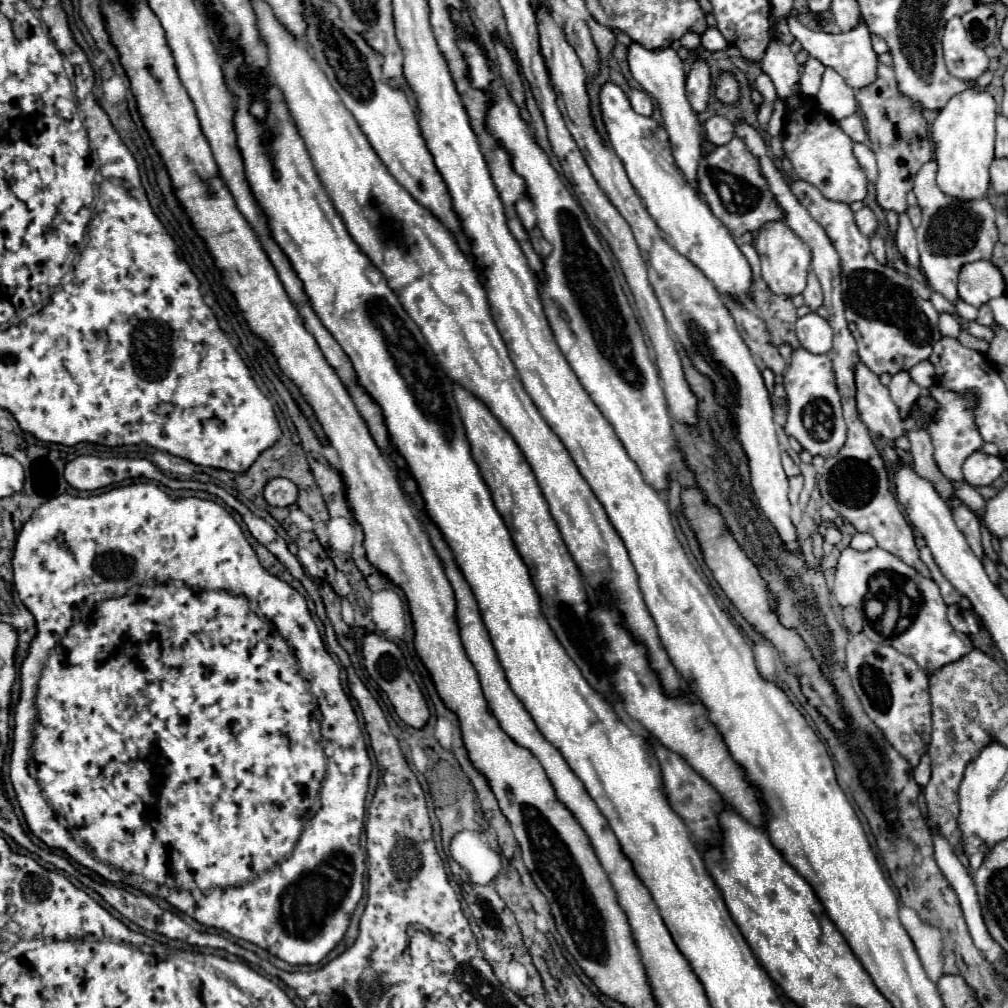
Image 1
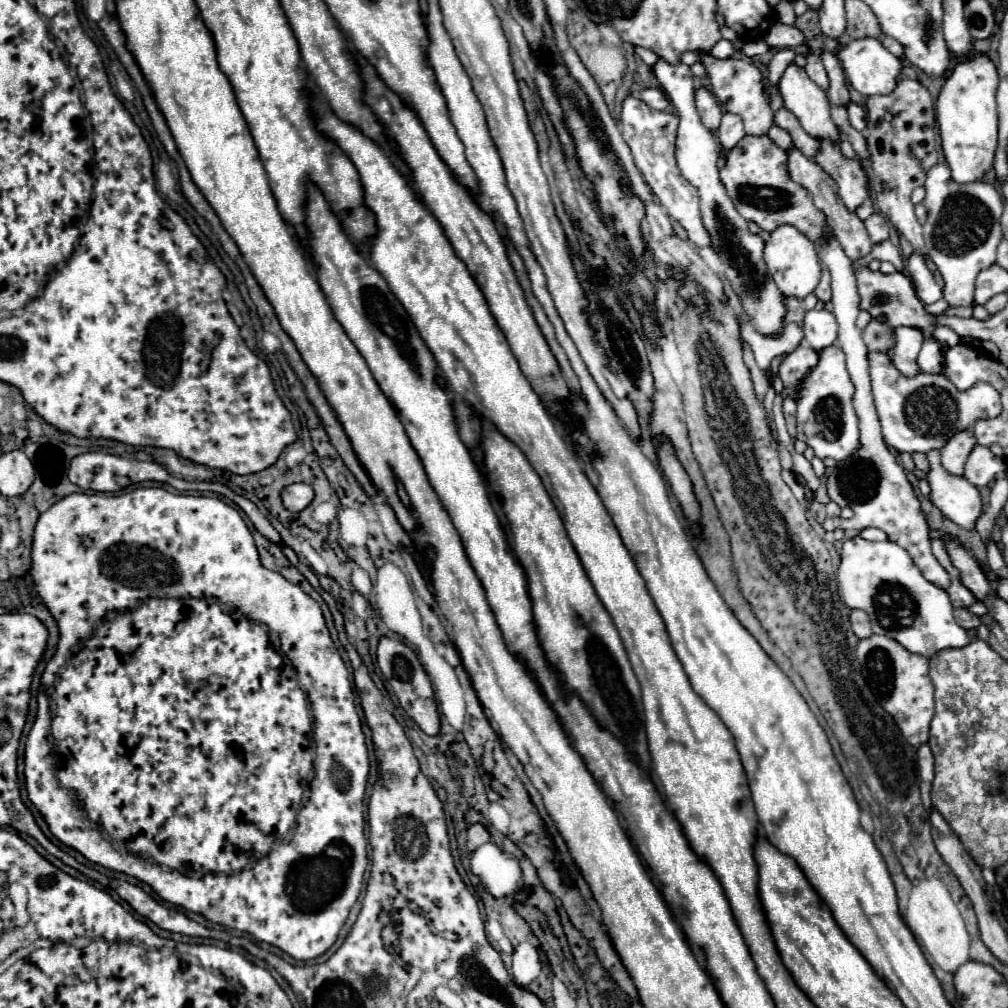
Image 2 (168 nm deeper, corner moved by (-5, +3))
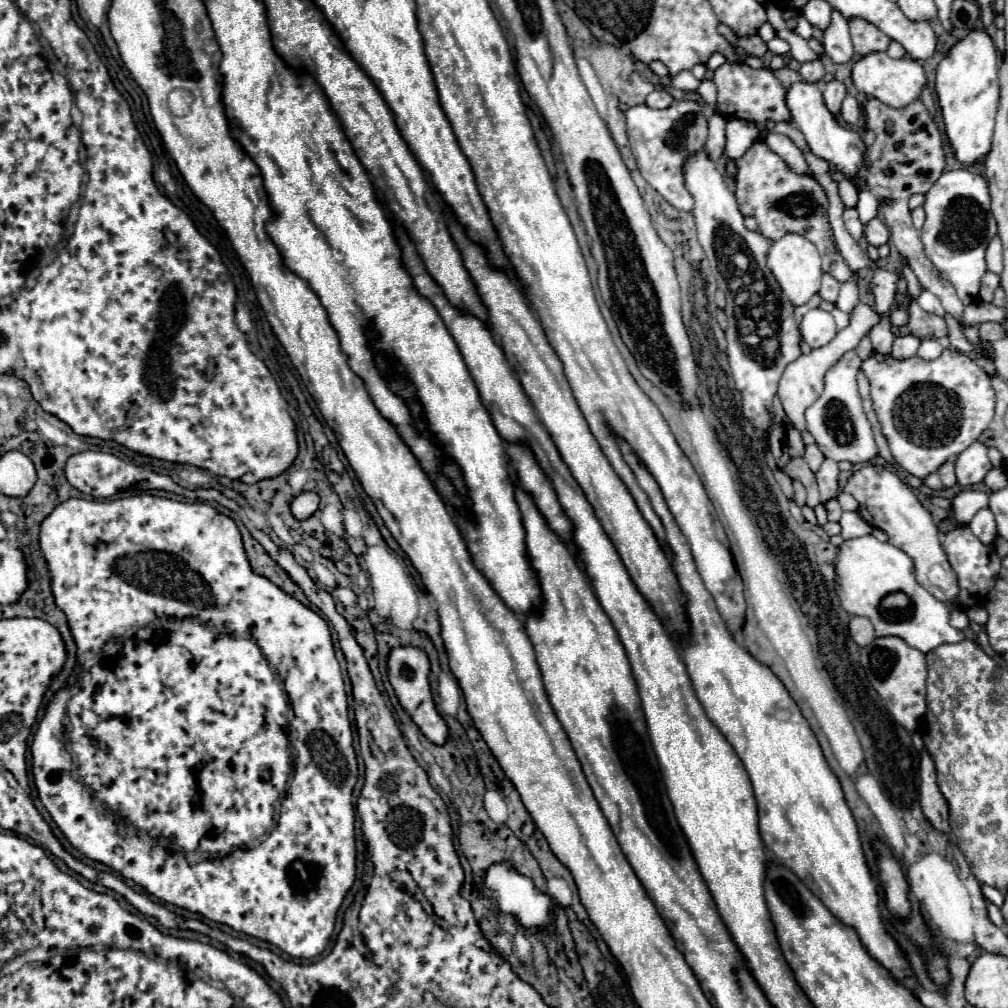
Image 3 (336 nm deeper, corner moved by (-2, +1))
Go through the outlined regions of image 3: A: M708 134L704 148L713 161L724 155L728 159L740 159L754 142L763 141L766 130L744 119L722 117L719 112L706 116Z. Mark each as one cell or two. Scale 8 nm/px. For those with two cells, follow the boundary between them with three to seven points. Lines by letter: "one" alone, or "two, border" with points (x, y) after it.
A: two, border (727, 119), (725, 121), (723, 154)

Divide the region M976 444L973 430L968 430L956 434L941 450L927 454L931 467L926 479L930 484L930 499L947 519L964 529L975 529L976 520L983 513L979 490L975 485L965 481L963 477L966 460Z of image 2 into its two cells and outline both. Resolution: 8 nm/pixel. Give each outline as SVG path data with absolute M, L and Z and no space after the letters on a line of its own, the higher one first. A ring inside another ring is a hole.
M973 430L956 434L940 452L940 462L945 472L955 477L961 477L964 473L964 466L968 455L977 444Z
M940 452L927 454L930 463L927 483L930 484L930 499L947 519L964 529L975 529L976 520L983 513L981 494L975 485L964 477L955 477L945 472L940 462Z

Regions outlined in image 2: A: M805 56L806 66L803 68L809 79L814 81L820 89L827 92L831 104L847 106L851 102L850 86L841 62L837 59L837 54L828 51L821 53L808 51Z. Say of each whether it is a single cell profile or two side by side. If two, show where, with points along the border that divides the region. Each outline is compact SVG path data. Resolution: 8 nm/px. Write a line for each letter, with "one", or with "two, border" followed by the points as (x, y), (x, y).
A: two, border (820, 53), (821, 63), (828, 78), (827, 92)

